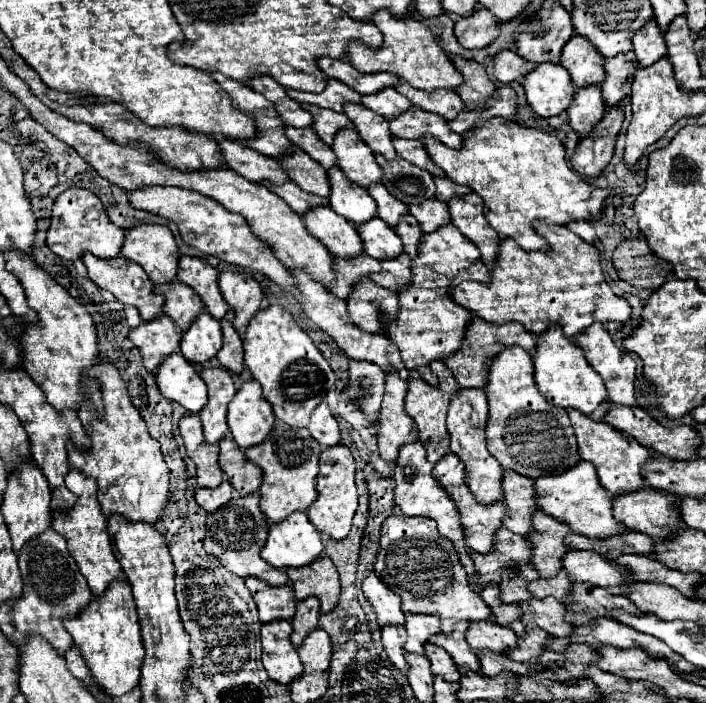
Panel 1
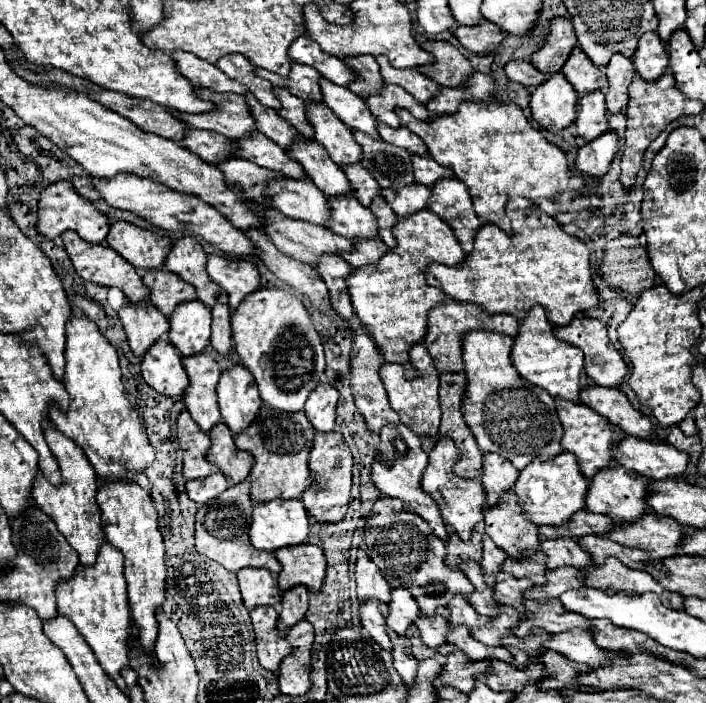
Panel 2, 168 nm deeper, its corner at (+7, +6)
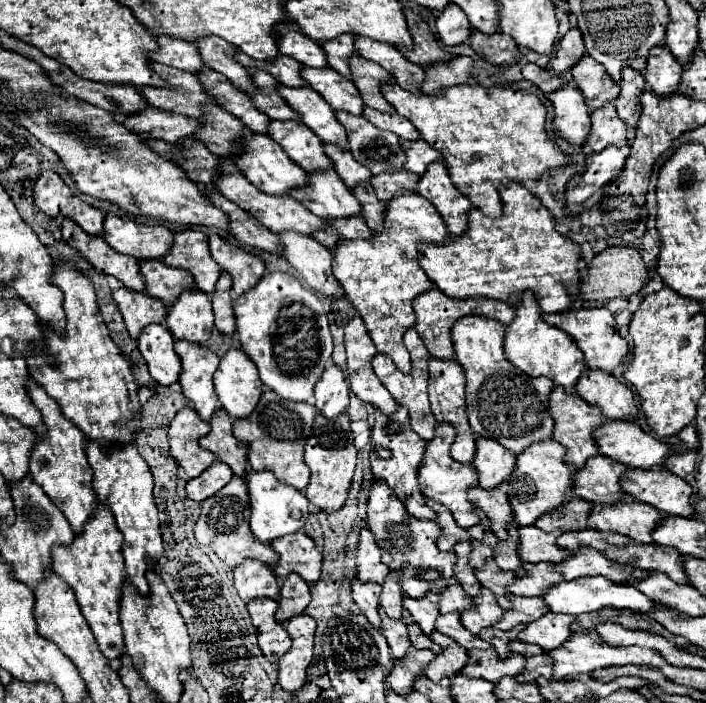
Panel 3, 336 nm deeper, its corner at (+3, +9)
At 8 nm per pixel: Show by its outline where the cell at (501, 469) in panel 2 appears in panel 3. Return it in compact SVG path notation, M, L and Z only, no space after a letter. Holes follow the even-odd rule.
M481 437L477 439L477 455L473 465L479 473L479 487L491 491L509 479L509 473L515 469L515 455L503 445L497 445L497 441Z

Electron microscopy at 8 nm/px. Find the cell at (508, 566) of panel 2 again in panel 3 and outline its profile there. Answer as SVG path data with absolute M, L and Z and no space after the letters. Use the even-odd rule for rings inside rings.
M509 537L509 541L499 541L497 543L497 555L493 559L497 561L497 565L501 569L515 571L517 575L525 575L525 569L521 565L521 557L517 555L517 549L519 549L519 541L513 537Z

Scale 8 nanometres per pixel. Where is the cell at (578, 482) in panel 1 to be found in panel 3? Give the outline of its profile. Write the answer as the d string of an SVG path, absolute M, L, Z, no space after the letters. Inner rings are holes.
M549 439L531 445L529 449L525 449L525 453L517 457L517 465L509 481L509 497L513 513L517 517L517 525L533 525L535 519L539 519L541 515L563 509L563 501L573 493L575 475L575 469L565 461L565 453L567 449L561 443Z

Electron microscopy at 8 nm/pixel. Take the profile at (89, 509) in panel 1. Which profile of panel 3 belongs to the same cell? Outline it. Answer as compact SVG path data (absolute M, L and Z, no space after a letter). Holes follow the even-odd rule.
M29 381L29 397L33 397L33 403L41 411L43 421L47 425L47 435L43 439L37 439L35 449L31 453L29 475L37 485L43 487L47 497L61 509L73 533L81 533L83 525L97 509L97 497L91 487L93 471L85 455L85 437L81 437L81 431L73 427L71 421L65 421L65 417L61 417L61 409L57 409L57 403L35 381Z

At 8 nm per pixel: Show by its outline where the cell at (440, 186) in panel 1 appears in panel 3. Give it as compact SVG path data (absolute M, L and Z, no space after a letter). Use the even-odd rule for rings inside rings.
M423 139L401 141L401 147L405 149L405 155L407 155L405 169L411 171L411 173L423 175L431 163L441 161L441 153L437 153L435 149L431 149Z

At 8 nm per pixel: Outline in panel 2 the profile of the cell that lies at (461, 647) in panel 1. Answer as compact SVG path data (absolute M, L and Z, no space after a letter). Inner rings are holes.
M441 606L435 610L433 616L419 616L415 626L421 632L421 640L431 646L431 648L439 648L445 642L445 634L451 628L447 622L447 608Z

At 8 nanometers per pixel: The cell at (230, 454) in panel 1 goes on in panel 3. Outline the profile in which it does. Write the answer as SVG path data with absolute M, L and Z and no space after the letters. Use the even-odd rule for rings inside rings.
M219 409L213 419L211 419L211 431L209 435L201 437L199 445L207 451L211 451L219 461L227 463L231 467L231 471L237 475L237 477L245 477L245 471L247 471L247 445L237 441L233 437L233 431L231 431L231 419L229 415Z

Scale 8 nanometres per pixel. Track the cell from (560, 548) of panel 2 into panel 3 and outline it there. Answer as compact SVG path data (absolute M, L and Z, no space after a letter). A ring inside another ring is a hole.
M535 525L519 527L519 557L527 563L539 563L539 561L561 563L569 559L569 551L557 545L557 537L561 533L563 531L545 533Z

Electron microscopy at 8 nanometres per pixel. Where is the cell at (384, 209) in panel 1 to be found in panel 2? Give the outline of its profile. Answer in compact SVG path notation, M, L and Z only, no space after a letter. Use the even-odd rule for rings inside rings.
M349 164L349 166L341 166L341 170L345 172L345 176L349 178L349 184L351 184L351 190L353 190L353 196L363 204L363 206L369 206L373 196L379 194L379 186L377 182L373 180L373 176L369 172L365 172L365 168L361 164Z

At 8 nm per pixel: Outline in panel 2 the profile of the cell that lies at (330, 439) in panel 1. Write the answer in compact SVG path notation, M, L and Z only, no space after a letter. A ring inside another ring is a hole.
M319 384L305 402L305 414L317 432L335 430L335 408L337 408L339 392L329 384Z

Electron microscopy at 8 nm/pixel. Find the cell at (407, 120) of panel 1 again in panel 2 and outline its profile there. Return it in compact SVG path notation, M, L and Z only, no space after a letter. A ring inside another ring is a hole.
M385 82L385 88L381 88L381 92L373 94L373 96L367 96L365 102L367 102L371 114L373 114L377 120L389 124L391 128L397 128L397 126L401 124L399 118L397 118L397 114L395 114L395 108L397 108L397 106L409 110L409 112L411 112L415 118L419 118L419 120L427 120L427 118L429 118L427 108L425 108L423 104L417 104L417 100L413 100L413 96L409 96L409 94L407 94L401 86L397 86L397 84L387 84L387 82Z

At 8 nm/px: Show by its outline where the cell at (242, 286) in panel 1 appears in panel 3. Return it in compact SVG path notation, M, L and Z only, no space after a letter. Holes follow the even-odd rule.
M211 235L209 247L215 263L231 275L235 295L243 295L261 281L265 273L265 263L261 257L245 253L235 245L229 245L221 235Z

